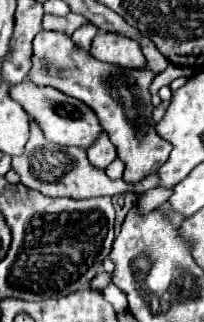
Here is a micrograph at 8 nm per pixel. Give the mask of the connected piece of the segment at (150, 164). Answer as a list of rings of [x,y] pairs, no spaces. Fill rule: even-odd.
[[[38,32],[34,38],[32,70],[30,80],[42,86],[54,86],[64,94],[82,100],[98,116],[102,128],[108,132],[110,142],[116,146],[120,160],[126,164],[124,180],[134,182],[148,174],[154,174],[158,166],[168,158],[170,144],[154,134],[152,104],[148,86],[156,74],[148,68],[142,70],[122,70],[118,66],[108,66],[98,62],[88,52],[80,50],[70,36],[60,32]]]

